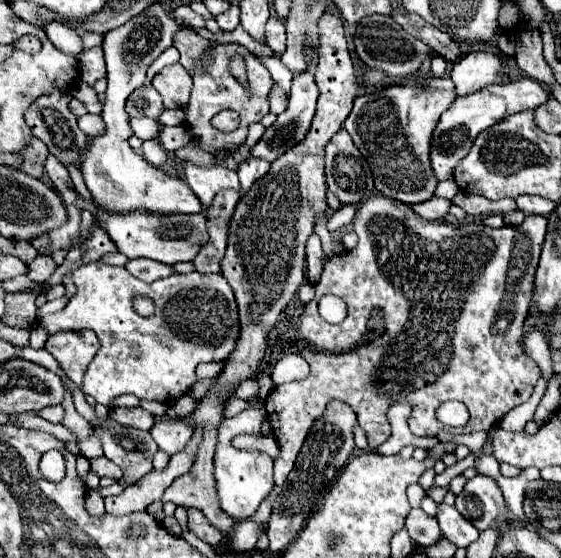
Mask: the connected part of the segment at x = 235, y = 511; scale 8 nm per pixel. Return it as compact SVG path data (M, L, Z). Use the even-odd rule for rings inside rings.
M252 406L244 412L240 412L234 418L224 418L224 422L220 424L218 430L218 444L216 444L216 454L214 454L214 476L216 476L216 490L218 490L218 498L220 498L220 506L222 510L232 516L234 520L246 520L250 518L260 502L272 492L274 488L274 478L272 478L272 468L274 468L274 460L264 454L264 452L246 452L246 450L236 450L232 446L232 438L238 434L258 434L262 420L264 420L266 412L258 406Z

